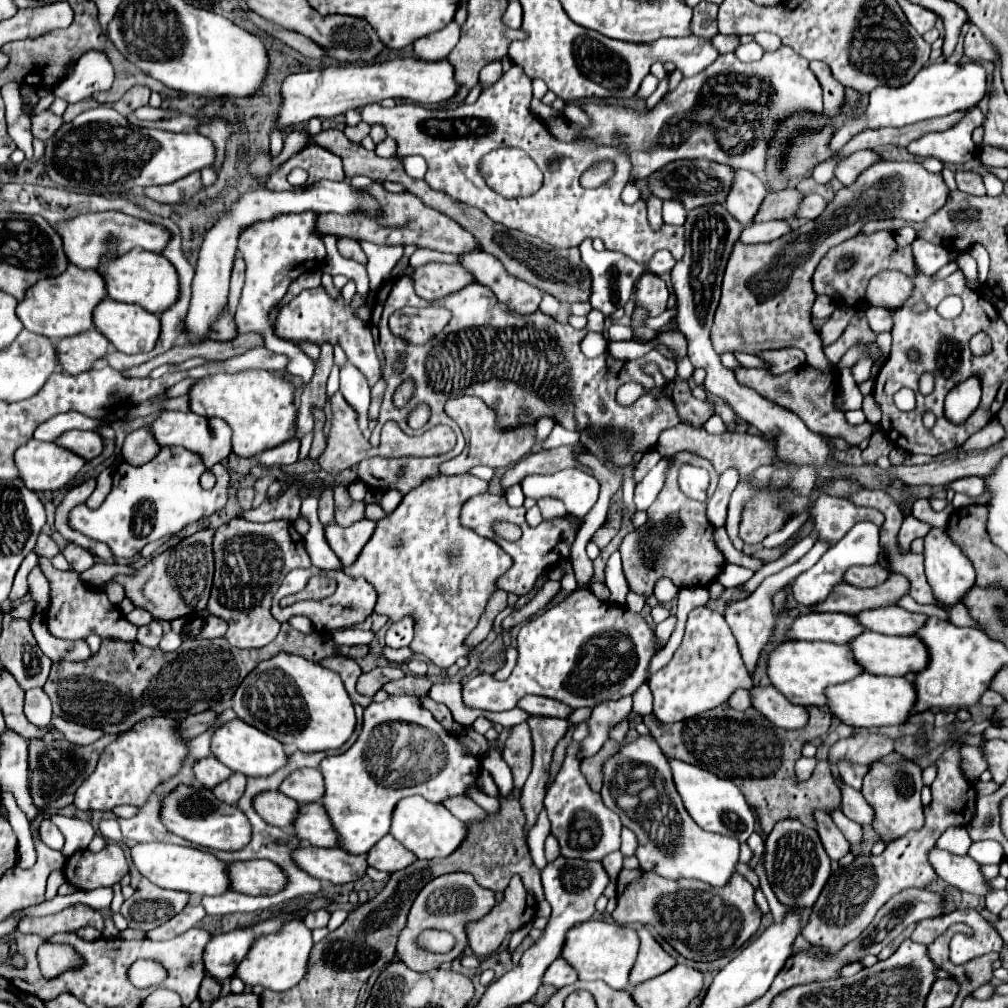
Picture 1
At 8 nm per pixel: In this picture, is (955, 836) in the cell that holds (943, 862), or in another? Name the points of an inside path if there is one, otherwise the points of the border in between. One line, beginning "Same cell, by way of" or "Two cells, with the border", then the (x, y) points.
Two cells, with the border (935, 846), (939, 847), (941, 850), (947, 851), (948, 853), (953, 853), (957, 856), (967, 856)

